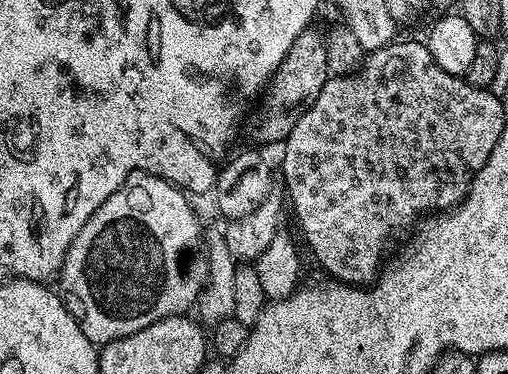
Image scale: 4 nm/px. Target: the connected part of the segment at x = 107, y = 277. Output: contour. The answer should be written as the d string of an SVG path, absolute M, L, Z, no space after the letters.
M136 171L126 178L124 185L120 185L120 189L116 189L116 193L112 193L112 197L108 197L108 201L104 201L104 205L100 205L100 209L96 209L96 213L80 229L80 233L74 238L70 248L67 249L62 262L60 294L62 302L66 304L66 308L72 313L76 325L80 325L84 337L88 337L90 343L105 345L116 341L120 337L140 333L140 329L148 329L148 325L152 325L164 317L185 315L195 306L202 287L206 285L206 256L203 254L204 227L203 224L198 224L198 215L190 208L189 201L191 202L187 192L183 191L181 187L175 187L173 183L169 183L166 179L161 179L155 175L150 175L147 171Z

